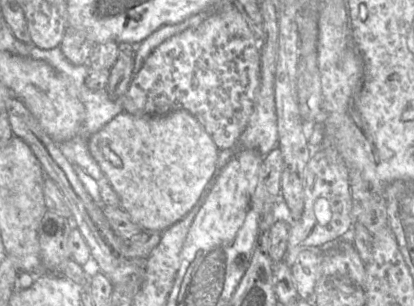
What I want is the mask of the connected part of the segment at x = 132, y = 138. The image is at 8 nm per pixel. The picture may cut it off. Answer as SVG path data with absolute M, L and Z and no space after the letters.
M186 110L149 116L122 112L90 136L88 148L101 172L100 184L115 193L118 207L143 231L158 232L164 232L191 211L214 174L219 153L198 121Z

